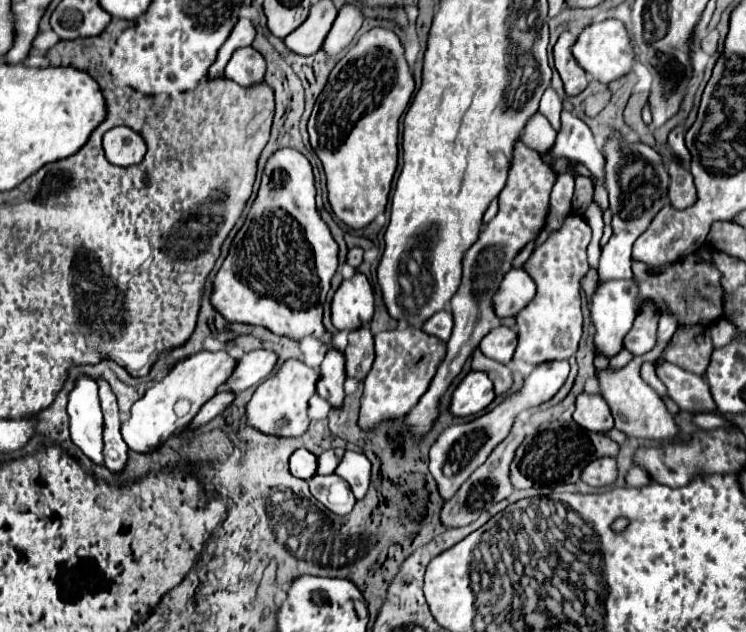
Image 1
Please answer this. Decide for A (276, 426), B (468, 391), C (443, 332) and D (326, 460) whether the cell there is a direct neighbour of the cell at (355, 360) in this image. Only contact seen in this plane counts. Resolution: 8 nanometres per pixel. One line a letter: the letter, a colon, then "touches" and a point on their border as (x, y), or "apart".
A: apart
B: apart
C: apart
D: apart

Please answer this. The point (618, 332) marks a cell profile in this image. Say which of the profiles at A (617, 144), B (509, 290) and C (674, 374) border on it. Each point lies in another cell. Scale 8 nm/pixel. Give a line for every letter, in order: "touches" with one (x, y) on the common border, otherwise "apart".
A: touches (615, 279)
B: apart
C: apart

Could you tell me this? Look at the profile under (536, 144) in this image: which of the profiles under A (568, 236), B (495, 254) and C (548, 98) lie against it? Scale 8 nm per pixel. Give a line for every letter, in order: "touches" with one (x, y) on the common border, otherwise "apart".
A: apart
B: touches (530, 147)
C: touches (548, 121)

